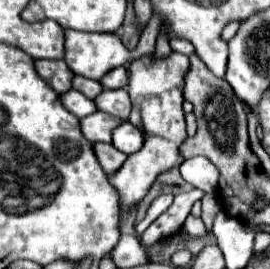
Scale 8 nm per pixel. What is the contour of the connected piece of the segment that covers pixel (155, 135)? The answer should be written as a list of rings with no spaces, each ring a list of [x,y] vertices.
[[[171,51],[163,59],[155,59],[151,55],[139,57],[129,65],[129,95],[133,103],[133,111],[129,121],[143,129],[145,145],[137,153],[129,155],[123,167],[111,177],[111,185],[119,193],[119,203],[129,207],[139,203],[159,173],[179,167],[185,159],[179,153],[179,145],[187,137],[185,133],[185,113],[183,113],[183,85],[189,69],[189,57]]]

